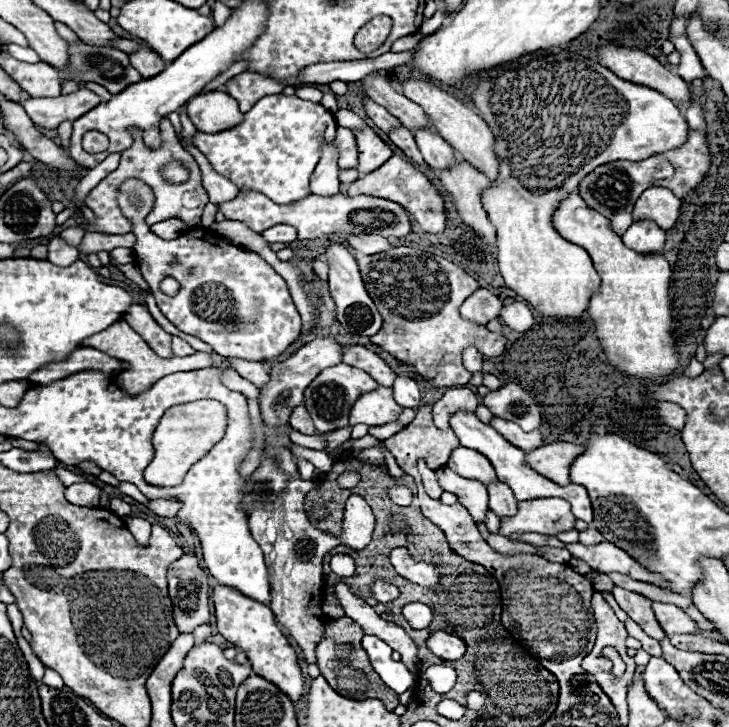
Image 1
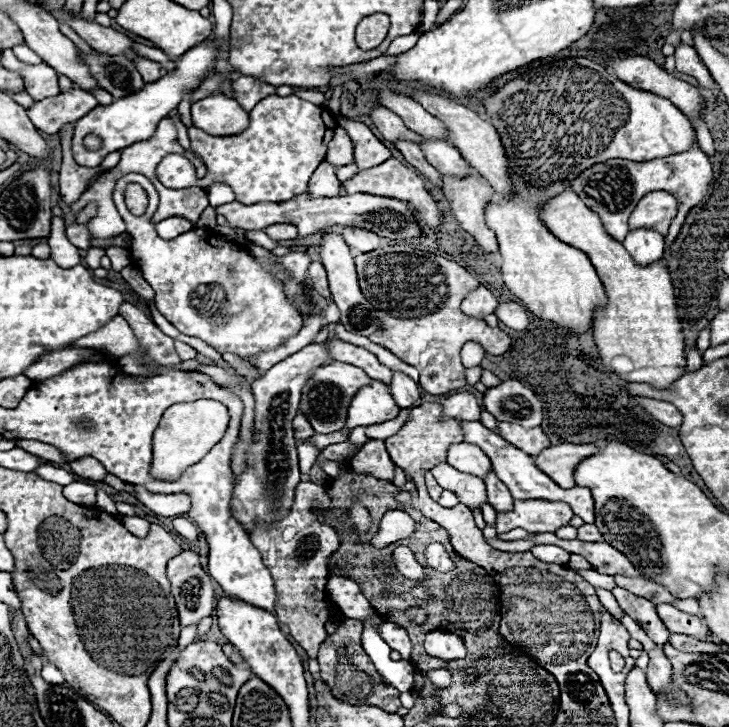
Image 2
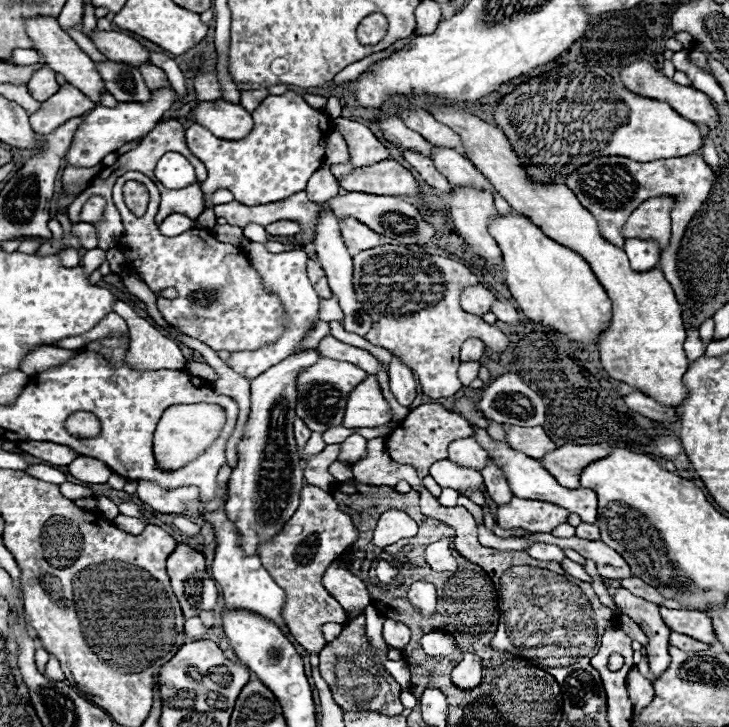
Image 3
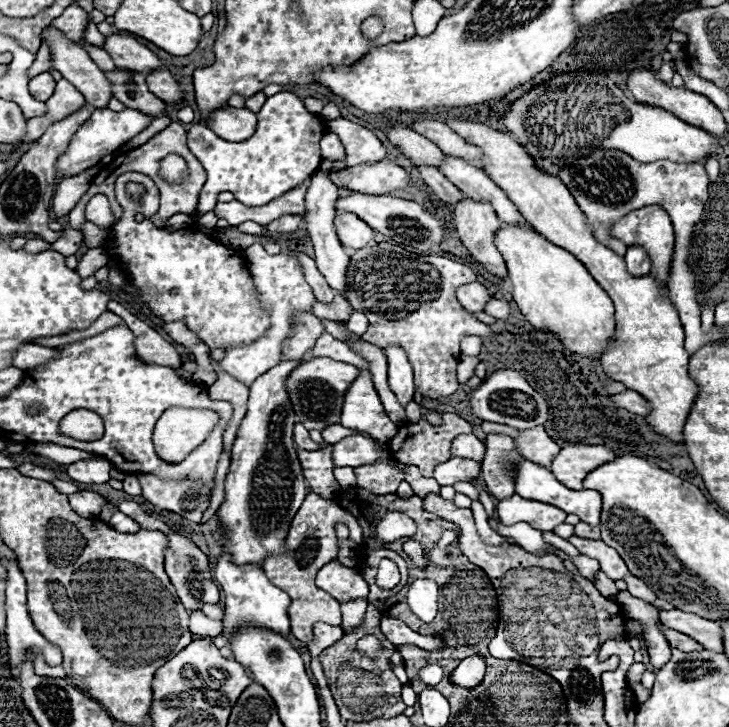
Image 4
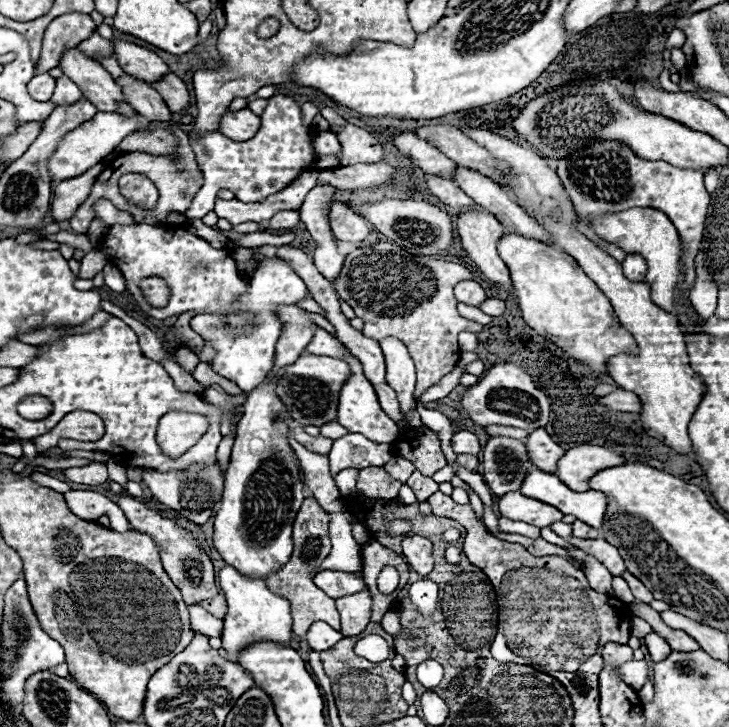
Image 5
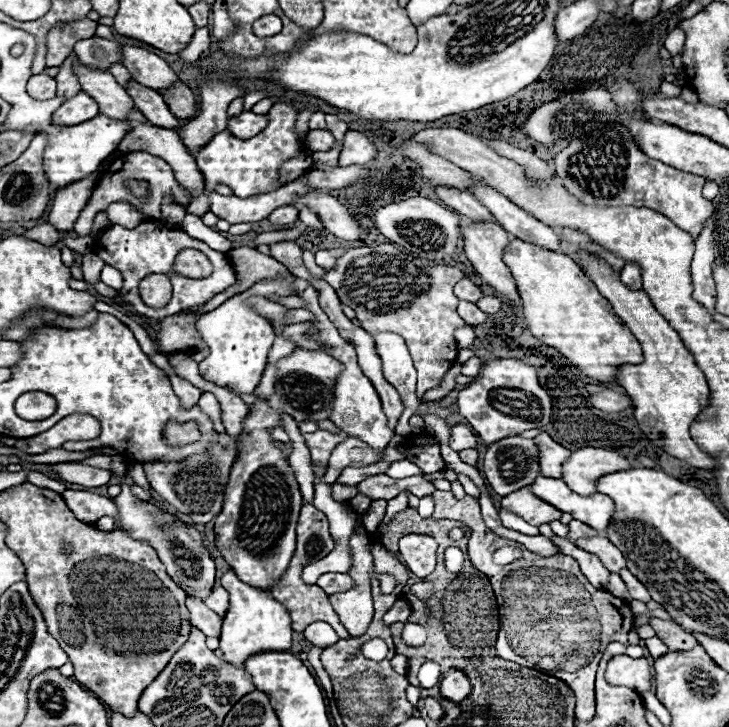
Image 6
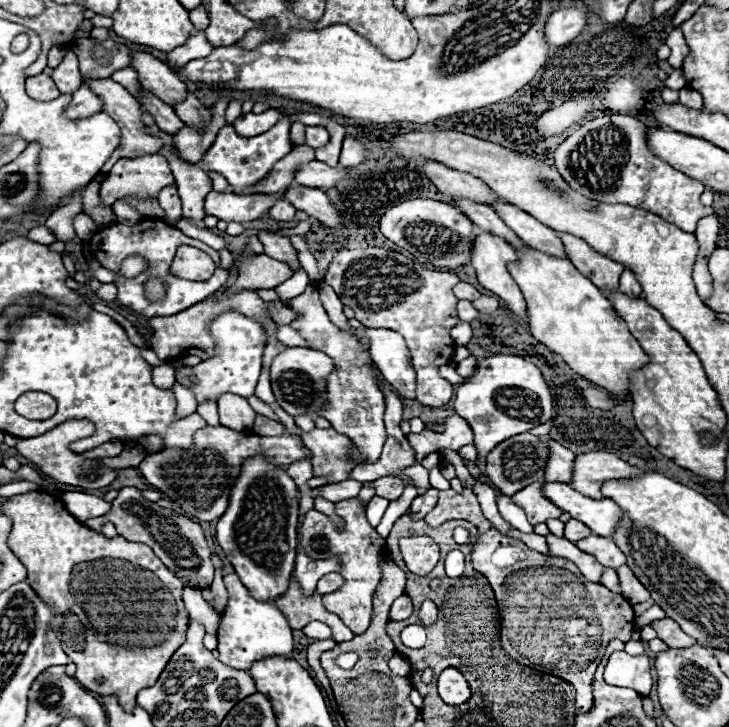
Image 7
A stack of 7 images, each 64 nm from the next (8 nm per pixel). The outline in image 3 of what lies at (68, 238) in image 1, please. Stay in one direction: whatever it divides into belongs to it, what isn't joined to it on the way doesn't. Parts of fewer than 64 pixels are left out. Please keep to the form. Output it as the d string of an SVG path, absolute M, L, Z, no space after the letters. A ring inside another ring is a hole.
M78 222L78 224L72 224L72 236L78 238L80 246L86 248L86 250L92 250L96 248L98 244L98 238L96 238L96 232L94 232L94 226L88 224L88 222Z

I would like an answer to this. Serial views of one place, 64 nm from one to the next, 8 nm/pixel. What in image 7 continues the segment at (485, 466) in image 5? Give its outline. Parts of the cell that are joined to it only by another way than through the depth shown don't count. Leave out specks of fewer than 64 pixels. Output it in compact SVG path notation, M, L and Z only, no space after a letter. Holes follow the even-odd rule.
M524 432L524 434L512 436L510 440L504 440L490 452L490 456L486 456L486 476L498 492L512 496L514 492L522 490L526 484L534 484L544 476L546 458L548 458L546 442L538 436Z

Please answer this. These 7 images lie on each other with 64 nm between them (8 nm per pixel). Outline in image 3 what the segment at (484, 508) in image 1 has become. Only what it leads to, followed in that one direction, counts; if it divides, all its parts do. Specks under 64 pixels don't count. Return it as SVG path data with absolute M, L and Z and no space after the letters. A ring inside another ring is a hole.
M440 460L440 462L432 464L430 476L442 488L452 488L460 496L466 496L466 490L470 490L470 488L476 488L476 490L484 492L482 474L478 474L476 470L470 470L470 468L462 468L454 462L448 462L448 460Z

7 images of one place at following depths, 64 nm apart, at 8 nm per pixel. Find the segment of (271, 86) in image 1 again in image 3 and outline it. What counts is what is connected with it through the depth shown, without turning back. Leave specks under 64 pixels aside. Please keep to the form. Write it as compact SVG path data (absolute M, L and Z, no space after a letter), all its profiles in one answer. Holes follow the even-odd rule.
M242 88L240 90L240 104L248 110L248 112L254 112L254 108L258 108L258 104L268 96L268 88L256 88L256 90L248 90L248 88Z

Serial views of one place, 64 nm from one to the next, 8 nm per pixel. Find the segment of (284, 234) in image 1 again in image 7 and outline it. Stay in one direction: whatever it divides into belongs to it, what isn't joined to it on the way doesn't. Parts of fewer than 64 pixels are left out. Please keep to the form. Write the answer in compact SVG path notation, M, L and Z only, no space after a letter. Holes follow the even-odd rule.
M280 200L280 202L274 204L274 208L270 208L270 216L272 216L274 220L288 222L288 220L292 220L292 218L296 216L296 208L294 208L290 202Z

